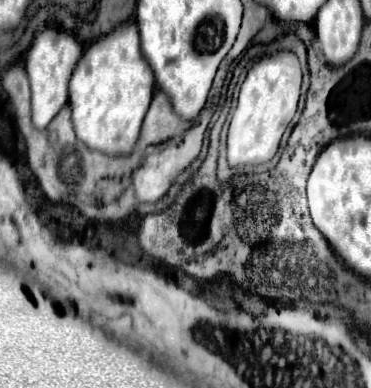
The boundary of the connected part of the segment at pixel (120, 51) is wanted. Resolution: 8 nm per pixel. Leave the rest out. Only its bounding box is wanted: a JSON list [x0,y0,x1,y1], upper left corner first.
[69,20,155,156]

